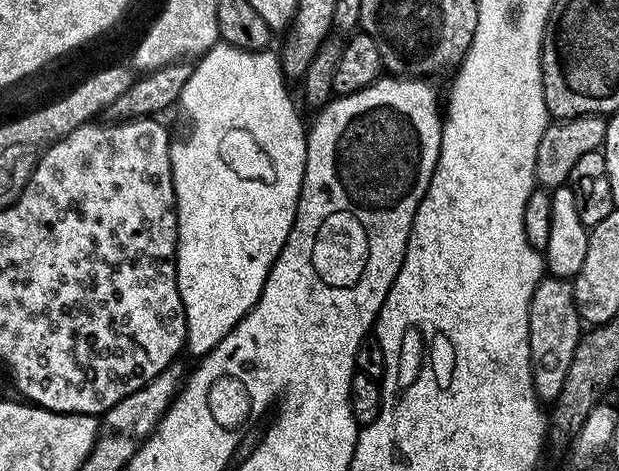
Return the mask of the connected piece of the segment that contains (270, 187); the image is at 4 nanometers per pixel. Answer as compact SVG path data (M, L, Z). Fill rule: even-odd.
M218 41L203 55L195 60L190 81L186 81L180 94L178 104L179 110L184 110L186 118L192 122L192 128L188 131L188 136L181 143L173 142L170 150L172 153L172 184L176 194L176 228L178 237L176 238L176 280L178 281L178 293L182 297L184 306L184 316L186 317L186 344L187 354L199 357L206 354L226 333L238 325L238 321L249 311L258 301L262 289L266 285L266 277L286 241L286 237L292 231L292 226L296 220L296 206L300 200L300 186L304 176L304 166L306 165L306 149L308 148L308 136L306 134L306 123L300 120L300 115L296 112L296 107L292 104L292 95L288 92L289 84L283 69L280 68L280 55L275 50L267 51L247 51L238 49L234 45Z

